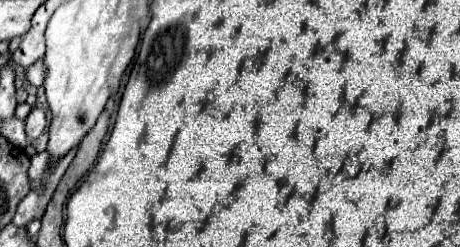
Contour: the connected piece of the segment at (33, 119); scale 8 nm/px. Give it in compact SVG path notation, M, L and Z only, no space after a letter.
M33 107L33 111L31 111L29 117L25 119L25 133L27 133L27 137L29 137L29 139L37 139L37 137L43 133L45 125L47 125L45 111Z

